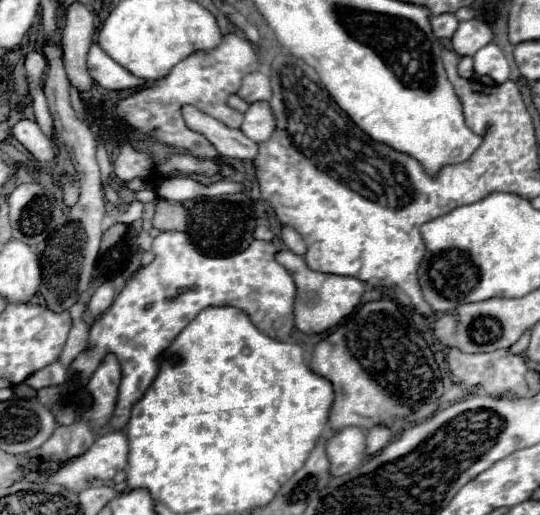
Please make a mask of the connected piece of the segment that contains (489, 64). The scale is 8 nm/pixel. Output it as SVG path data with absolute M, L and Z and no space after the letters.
M487 43L473 55L473 69L477 75L487 75L495 83L505 83L509 79L509 63L495 43Z

